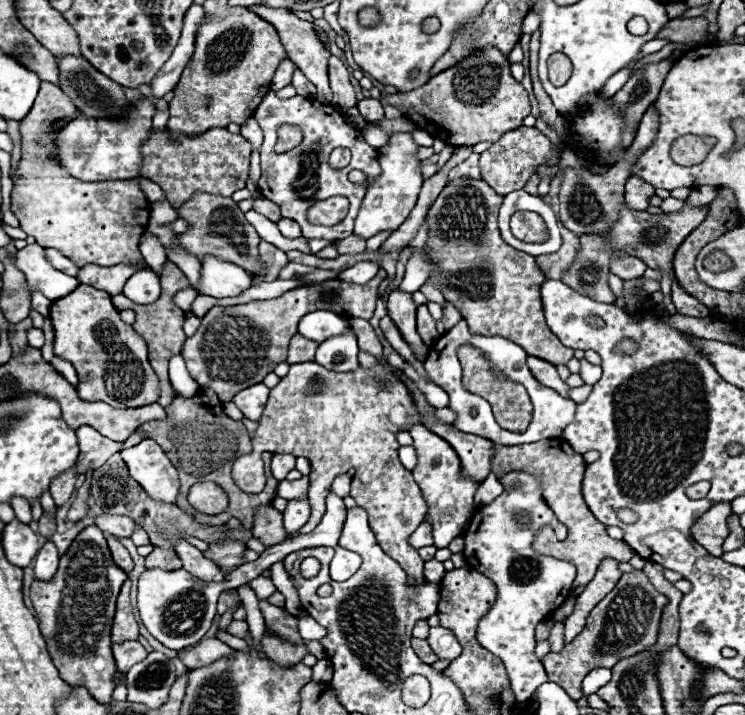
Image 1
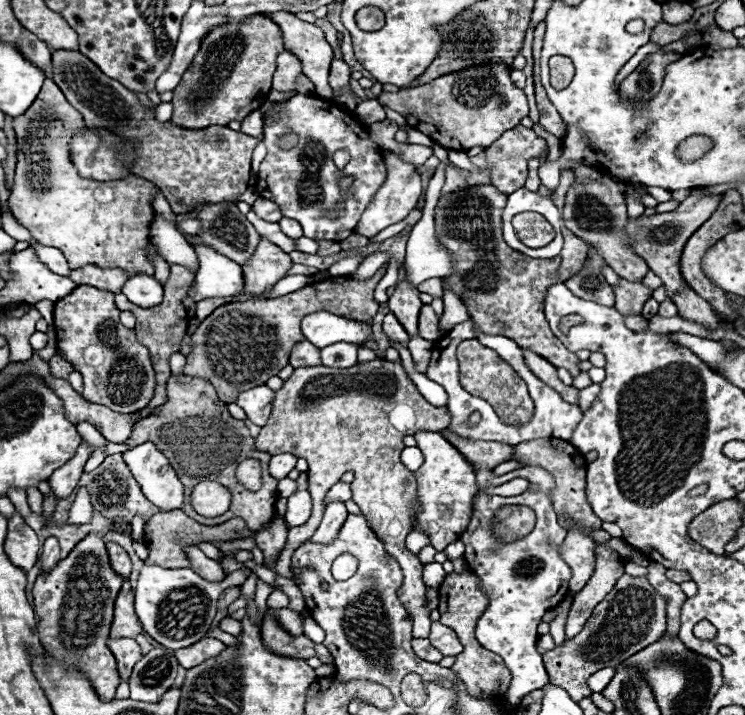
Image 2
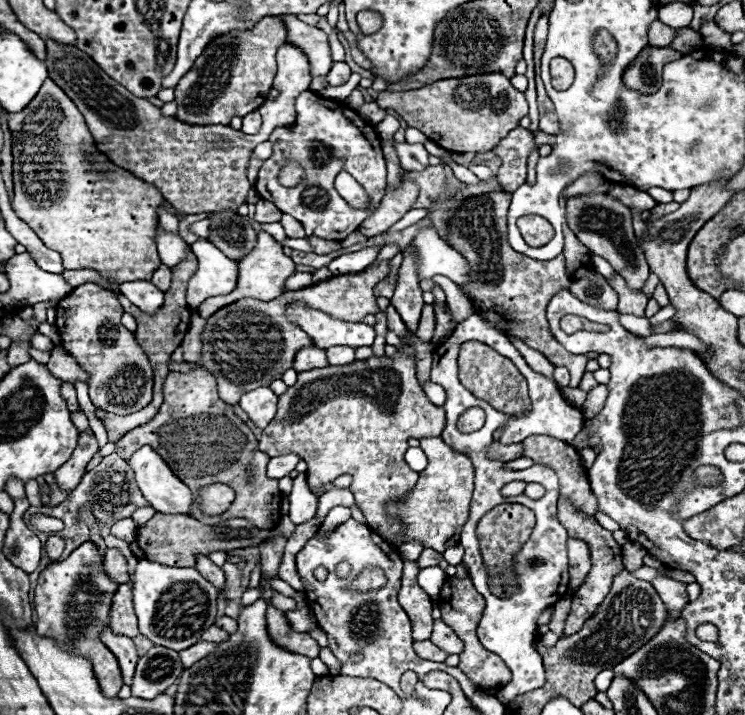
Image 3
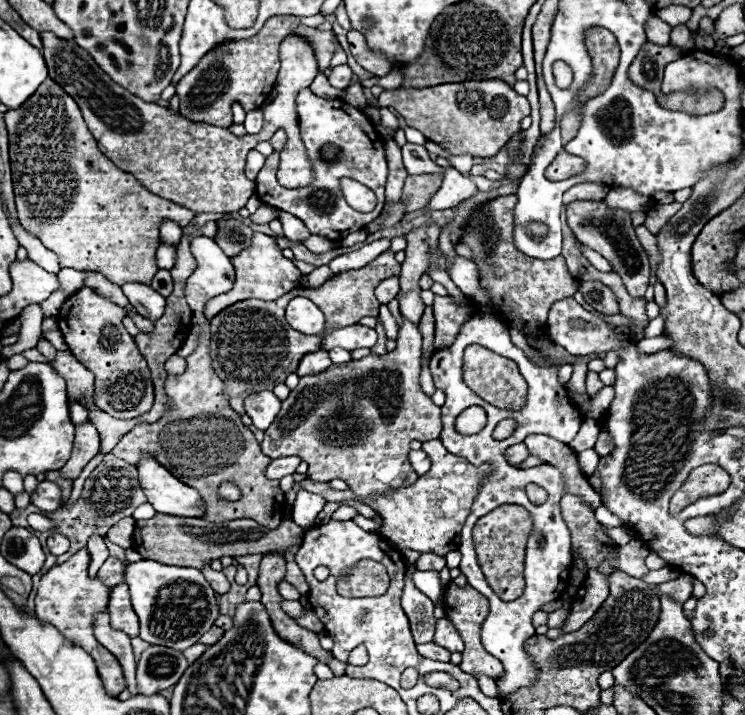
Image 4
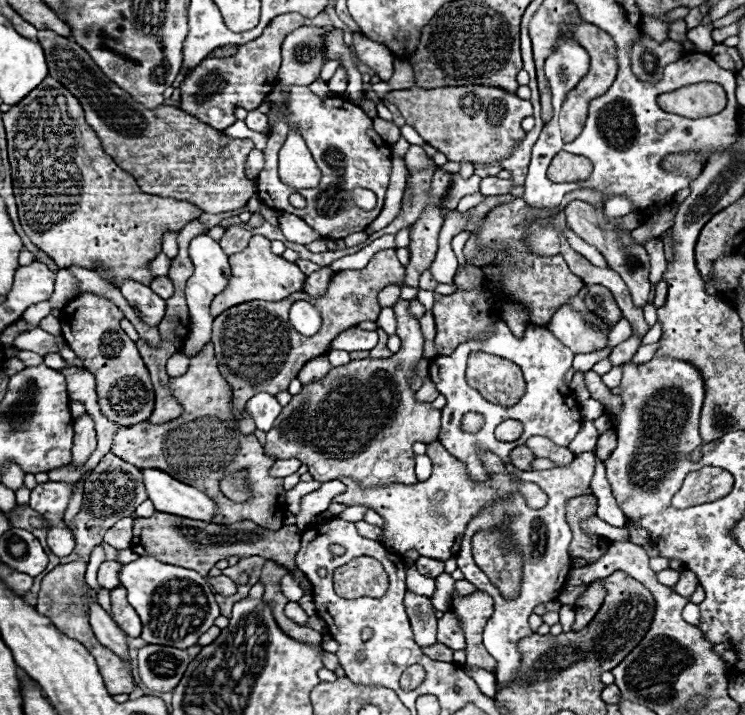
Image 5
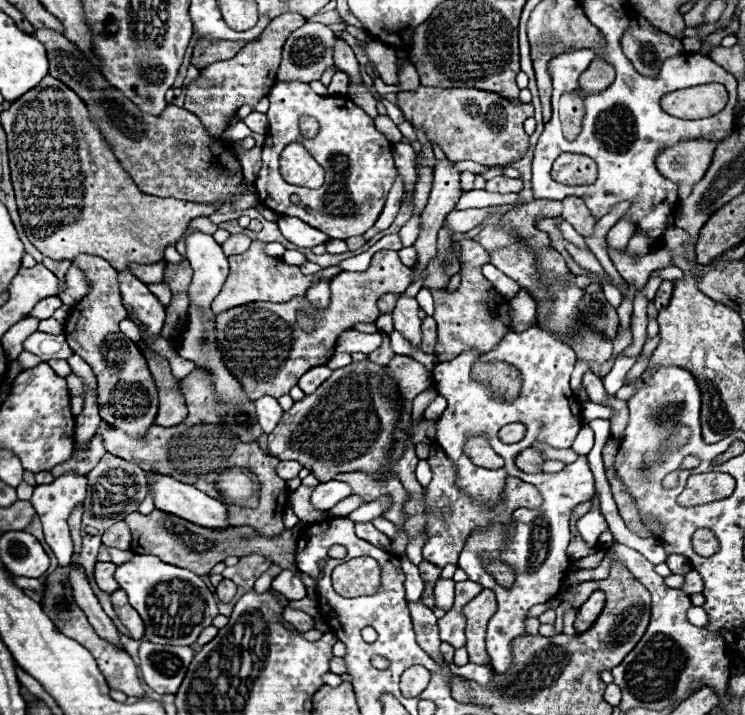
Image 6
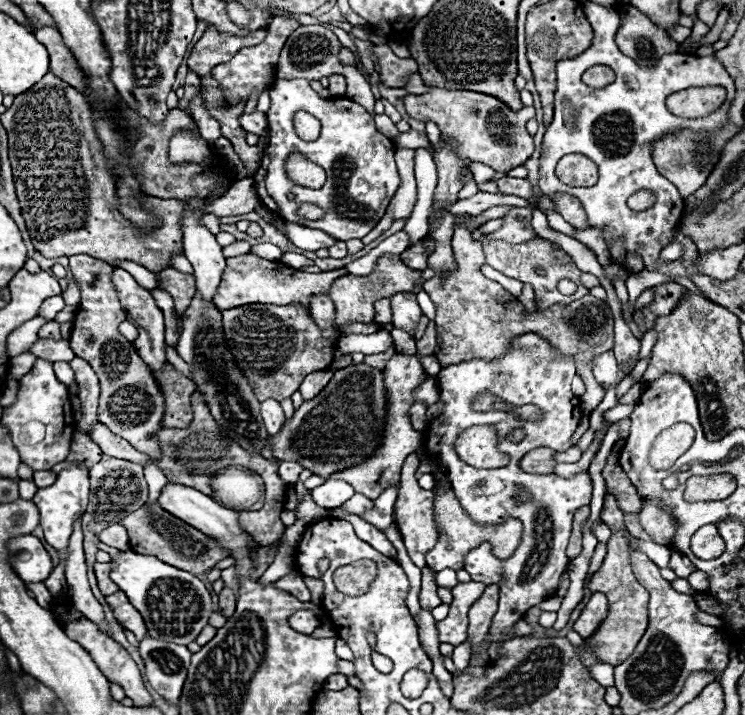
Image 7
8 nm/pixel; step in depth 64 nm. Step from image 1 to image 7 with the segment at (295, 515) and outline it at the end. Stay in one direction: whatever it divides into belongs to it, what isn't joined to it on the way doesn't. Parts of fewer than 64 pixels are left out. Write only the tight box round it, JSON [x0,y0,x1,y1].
[310,478,356,510]

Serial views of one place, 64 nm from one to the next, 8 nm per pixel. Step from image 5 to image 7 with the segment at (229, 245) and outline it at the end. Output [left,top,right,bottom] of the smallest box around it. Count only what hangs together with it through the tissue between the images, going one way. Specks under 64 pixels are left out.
[224,240,250,258]

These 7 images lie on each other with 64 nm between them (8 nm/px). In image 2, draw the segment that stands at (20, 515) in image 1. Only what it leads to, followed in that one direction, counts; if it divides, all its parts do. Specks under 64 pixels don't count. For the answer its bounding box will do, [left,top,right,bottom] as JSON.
[6,488,30,518]

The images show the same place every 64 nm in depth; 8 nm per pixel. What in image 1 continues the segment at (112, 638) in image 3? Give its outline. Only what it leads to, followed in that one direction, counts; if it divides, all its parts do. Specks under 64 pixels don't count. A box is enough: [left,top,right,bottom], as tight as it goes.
[112,640,148,674]

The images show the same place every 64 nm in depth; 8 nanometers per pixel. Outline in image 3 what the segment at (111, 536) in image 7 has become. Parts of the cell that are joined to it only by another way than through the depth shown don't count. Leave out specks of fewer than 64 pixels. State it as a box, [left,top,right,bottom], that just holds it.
[110,518,136,544]

